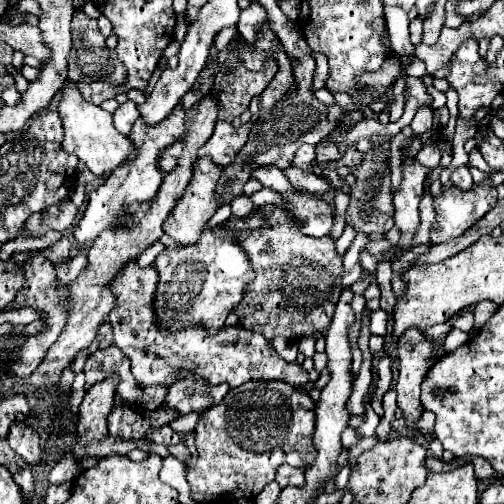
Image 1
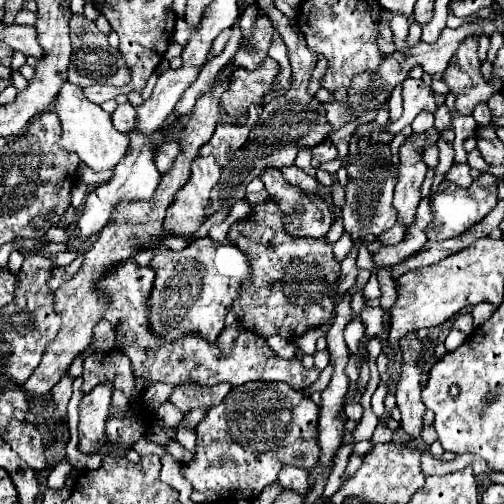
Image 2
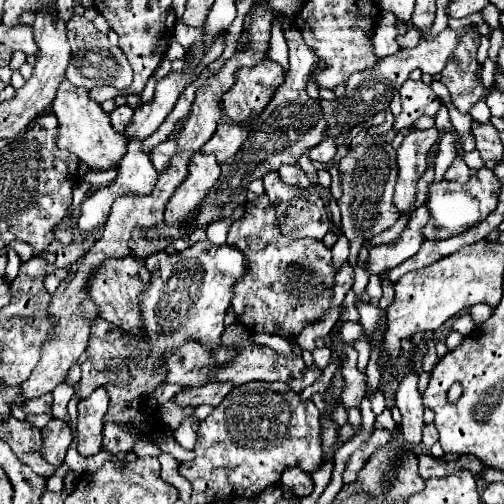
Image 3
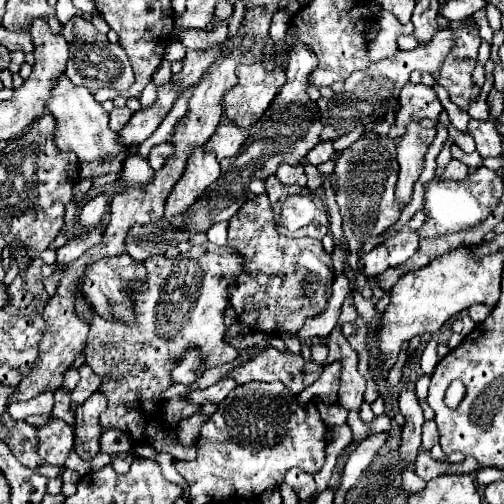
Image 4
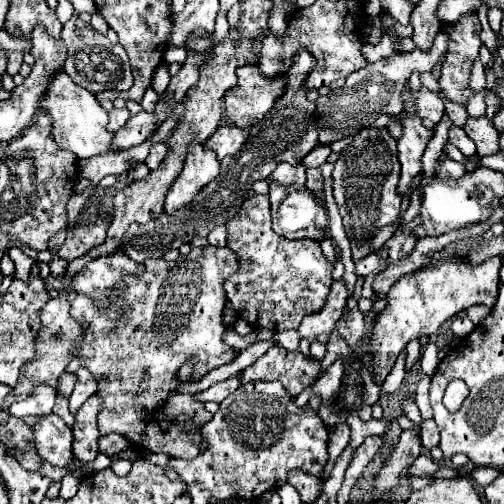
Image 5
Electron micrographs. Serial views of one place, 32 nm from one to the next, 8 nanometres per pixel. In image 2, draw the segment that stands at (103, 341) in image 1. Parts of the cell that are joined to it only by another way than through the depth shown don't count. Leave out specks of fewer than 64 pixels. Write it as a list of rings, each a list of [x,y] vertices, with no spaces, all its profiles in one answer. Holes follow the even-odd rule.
[[[100,320],[100,324],[96,324],[92,346],[94,346],[94,352],[108,352],[112,348],[118,348],[116,336],[112,332],[112,324],[108,324],[106,320]]]

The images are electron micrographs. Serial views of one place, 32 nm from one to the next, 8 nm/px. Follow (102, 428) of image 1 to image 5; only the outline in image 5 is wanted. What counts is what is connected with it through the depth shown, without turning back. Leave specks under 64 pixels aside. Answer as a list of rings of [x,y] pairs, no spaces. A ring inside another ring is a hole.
[[[94,394],[76,412],[76,424],[72,426],[72,434],[74,434],[72,448],[74,448],[74,456],[82,462],[92,462],[98,454],[98,438],[100,438],[98,412],[102,404],[104,400],[98,394]]]

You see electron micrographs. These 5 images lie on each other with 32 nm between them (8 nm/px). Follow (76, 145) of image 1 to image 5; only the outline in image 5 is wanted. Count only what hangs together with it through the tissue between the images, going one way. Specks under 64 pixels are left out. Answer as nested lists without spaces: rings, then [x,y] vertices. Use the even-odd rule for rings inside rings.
[[[60,70],[56,76],[52,76],[52,86],[48,86],[48,96],[44,98],[44,108],[54,118],[52,134],[58,148],[74,152],[80,160],[88,160],[104,152],[114,152],[114,134],[106,128],[108,112],[96,102],[94,94],[90,94],[86,88],[76,86],[66,72]]]

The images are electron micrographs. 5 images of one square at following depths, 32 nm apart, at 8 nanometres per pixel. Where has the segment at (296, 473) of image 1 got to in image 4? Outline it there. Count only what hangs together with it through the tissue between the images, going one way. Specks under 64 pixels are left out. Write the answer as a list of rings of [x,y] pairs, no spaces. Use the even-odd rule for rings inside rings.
[[[290,468],[290,470],[286,472],[286,476],[284,476],[284,482],[290,484],[290,486],[296,490],[296,494],[298,494],[300,500],[310,498],[310,496],[314,494],[314,490],[316,490],[314,478],[312,478],[310,474],[302,472],[300,468]]]

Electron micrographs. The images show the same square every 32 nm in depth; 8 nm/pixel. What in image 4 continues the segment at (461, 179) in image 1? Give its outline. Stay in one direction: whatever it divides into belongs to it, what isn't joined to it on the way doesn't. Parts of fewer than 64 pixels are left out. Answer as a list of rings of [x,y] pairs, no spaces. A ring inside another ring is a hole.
[[[452,160],[448,166],[446,166],[446,170],[444,170],[444,174],[442,174],[442,180],[466,180],[468,178],[468,166],[464,164],[464,162],[460,162],[460,160]]]

